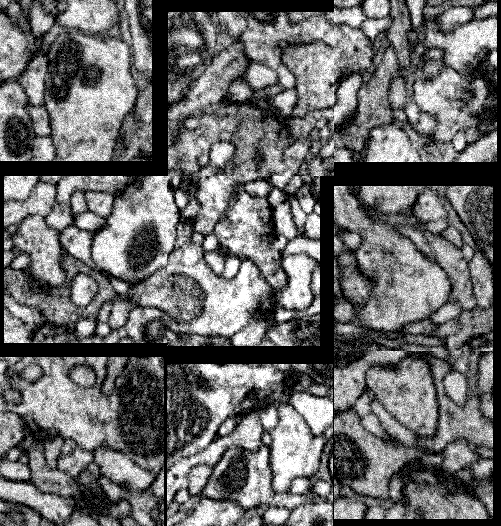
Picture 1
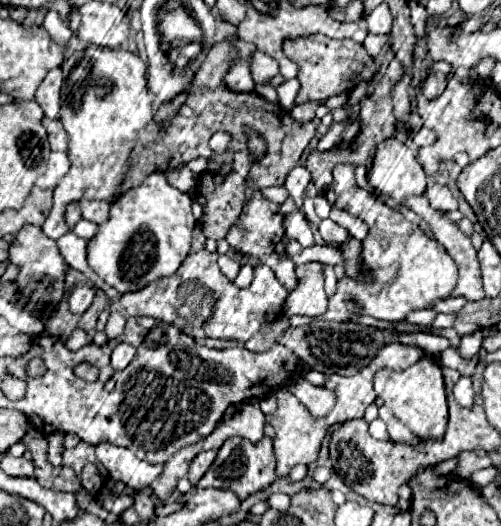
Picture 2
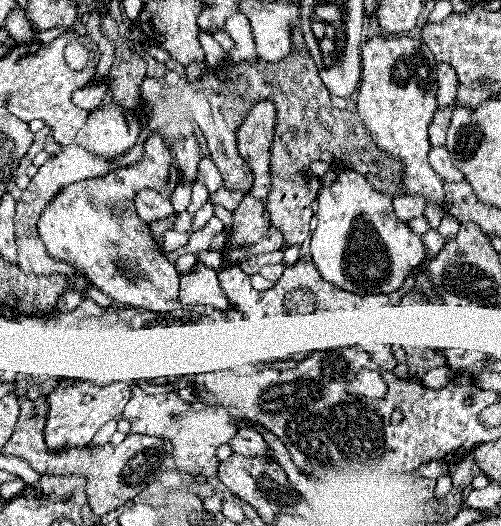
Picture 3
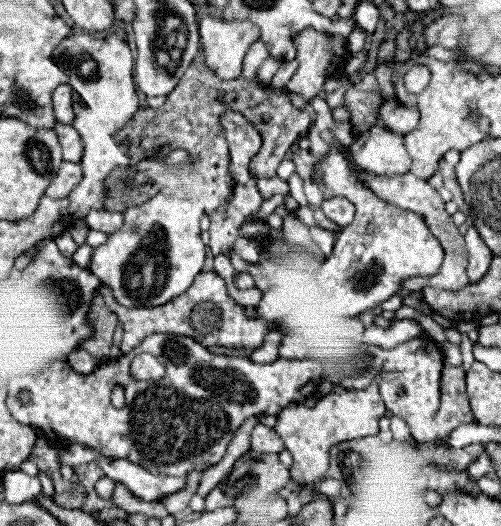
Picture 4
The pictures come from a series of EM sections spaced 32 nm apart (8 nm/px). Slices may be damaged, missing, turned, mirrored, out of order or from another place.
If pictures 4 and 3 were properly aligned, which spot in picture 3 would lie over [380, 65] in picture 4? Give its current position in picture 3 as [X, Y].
[112, 38]

